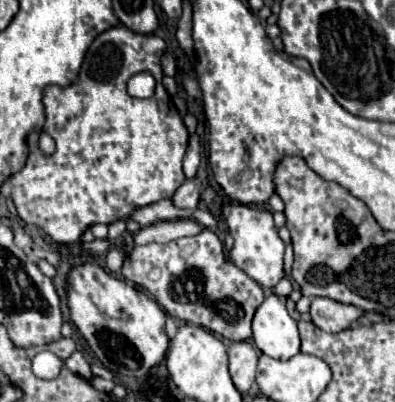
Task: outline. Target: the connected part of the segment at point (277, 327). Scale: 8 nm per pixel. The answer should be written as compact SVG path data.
M268 295L256 309L252 319L254 345L274 359L290 359L300 353L300 337L296 321L288 315L278 295Z

